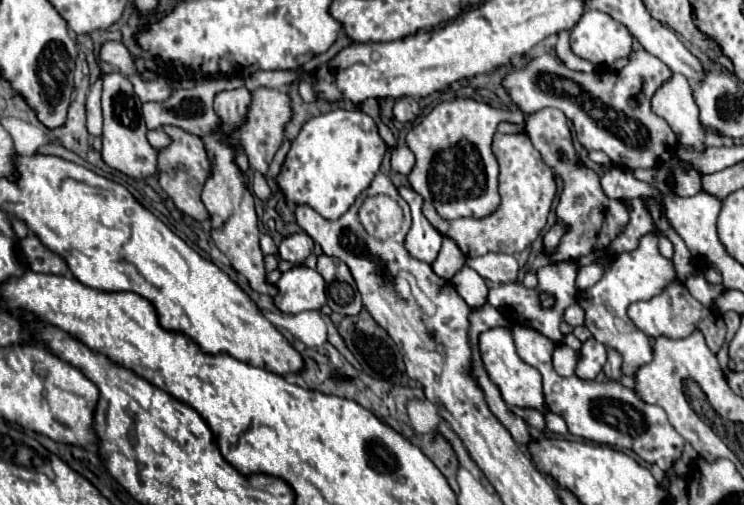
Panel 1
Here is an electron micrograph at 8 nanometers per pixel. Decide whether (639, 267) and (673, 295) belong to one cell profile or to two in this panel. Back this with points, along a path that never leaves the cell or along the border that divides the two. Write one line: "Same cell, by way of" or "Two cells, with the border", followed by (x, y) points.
Two cells, with the border (652, 340), (630, 320), (630, 317), (627, 315), (630, 304), (651, 300), (659, 296), (665, 290), (665, 287), (679, 281)

